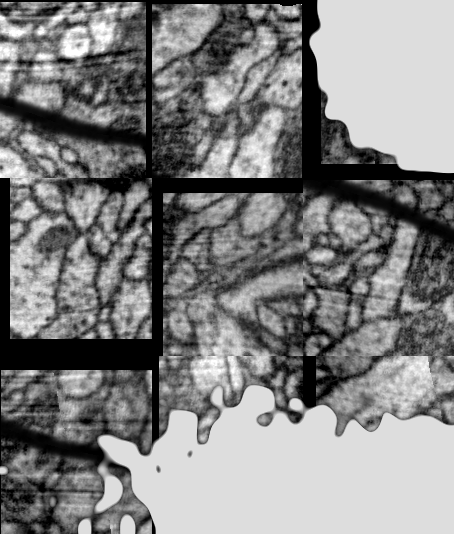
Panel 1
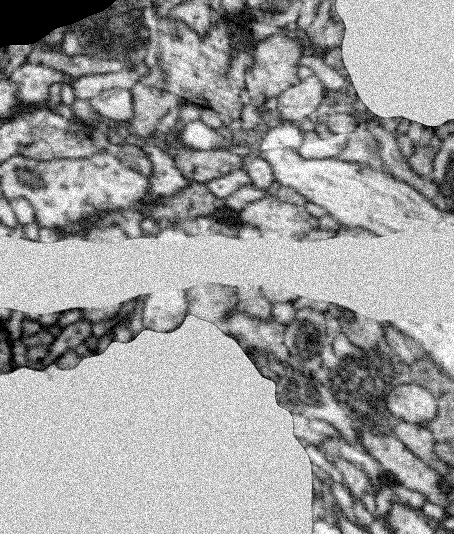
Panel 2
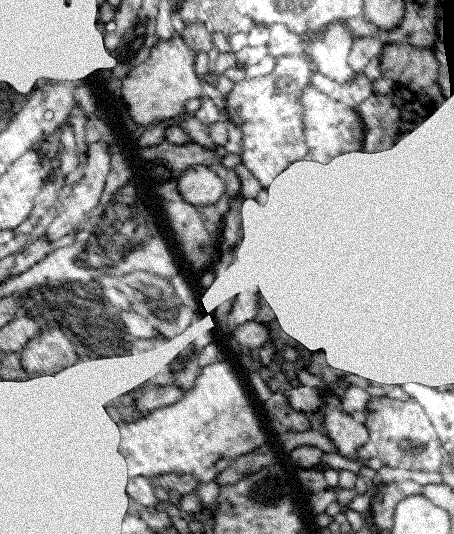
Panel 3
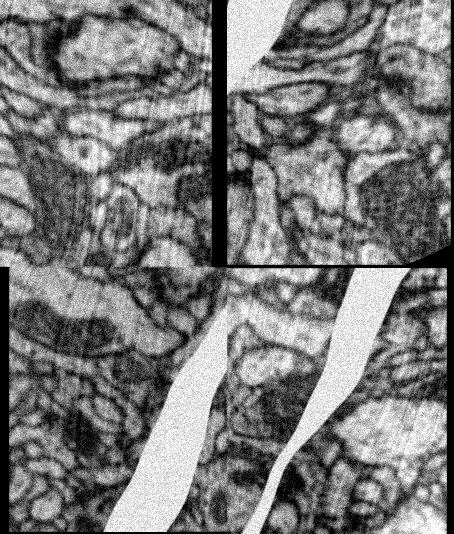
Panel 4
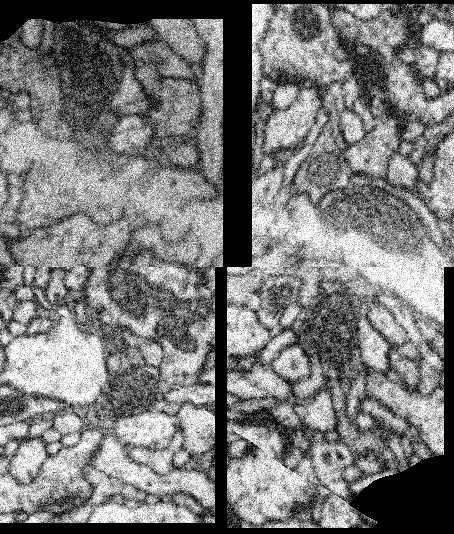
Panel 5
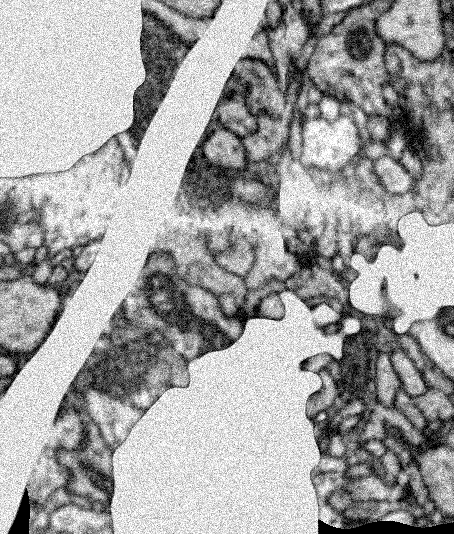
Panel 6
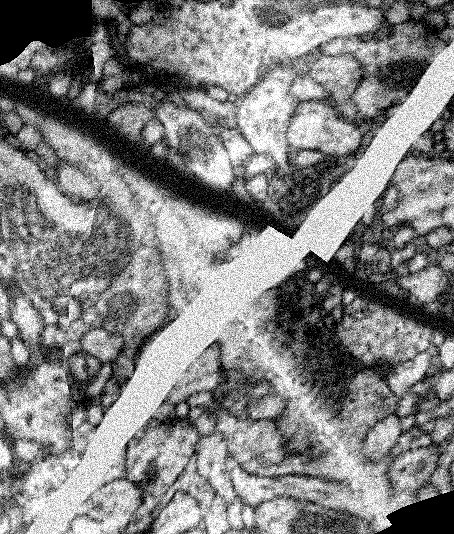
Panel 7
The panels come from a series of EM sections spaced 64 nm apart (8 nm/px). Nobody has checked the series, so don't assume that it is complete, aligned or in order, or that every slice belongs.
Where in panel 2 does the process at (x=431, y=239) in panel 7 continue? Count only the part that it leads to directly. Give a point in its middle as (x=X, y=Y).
(x=35, y=353)

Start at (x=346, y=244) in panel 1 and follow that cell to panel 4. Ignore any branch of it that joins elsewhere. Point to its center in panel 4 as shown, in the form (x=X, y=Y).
(x=126, y=46)

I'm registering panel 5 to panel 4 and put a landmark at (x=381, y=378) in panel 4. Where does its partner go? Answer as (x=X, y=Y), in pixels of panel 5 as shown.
(x=83, y=422)

